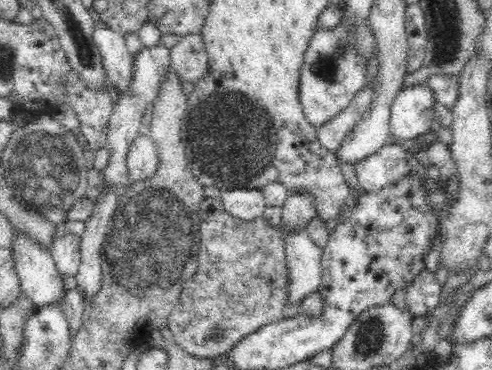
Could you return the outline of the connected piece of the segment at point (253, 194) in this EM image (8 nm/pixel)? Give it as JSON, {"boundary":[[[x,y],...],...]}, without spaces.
{"boundary":[[[233,187],[223,190],[221,200],[230,215],[244,221],[262,216],[267,206],[262,190],[254,187],[252,189]]]}

